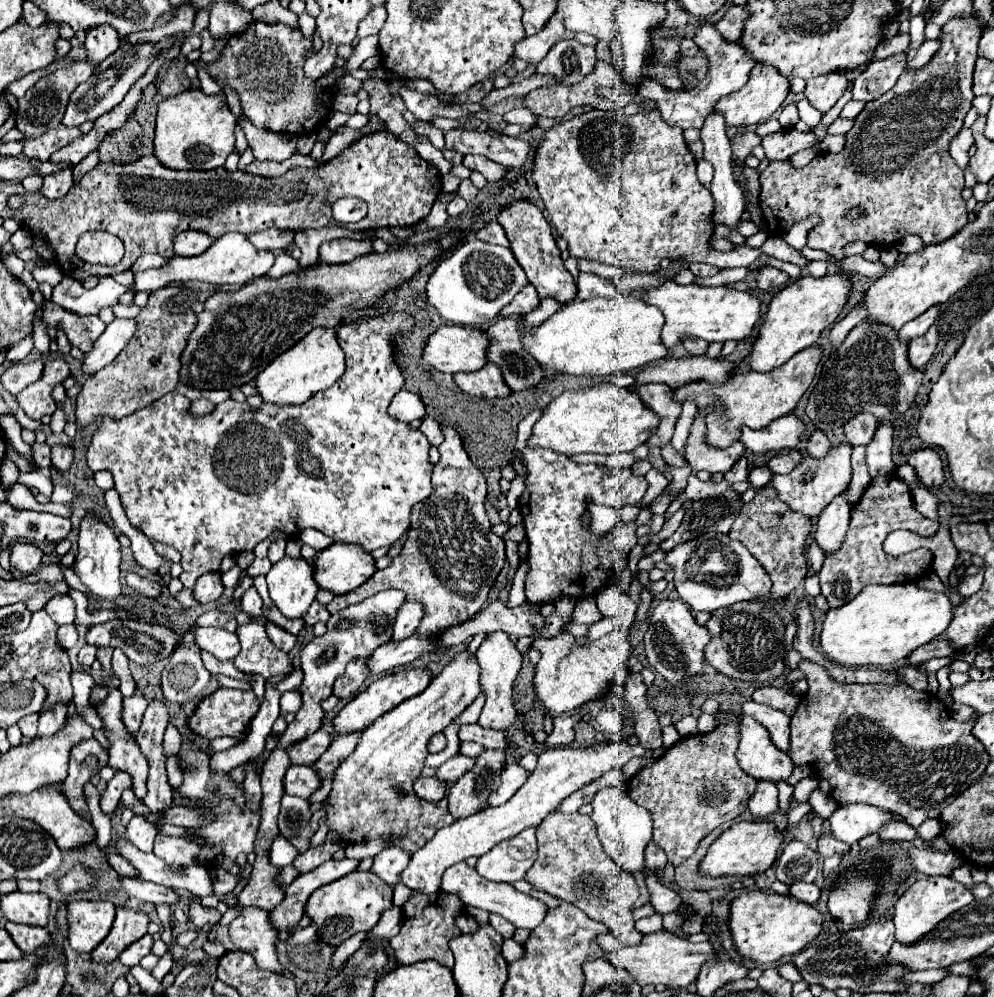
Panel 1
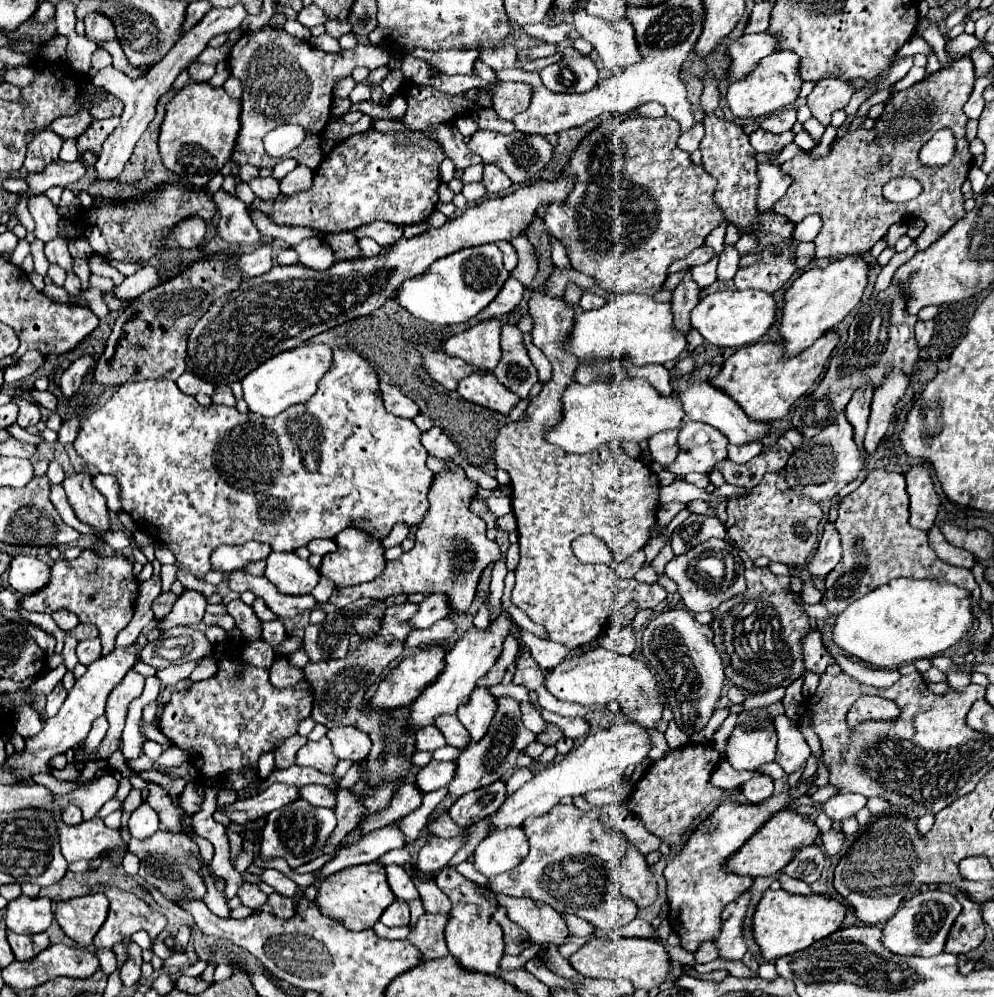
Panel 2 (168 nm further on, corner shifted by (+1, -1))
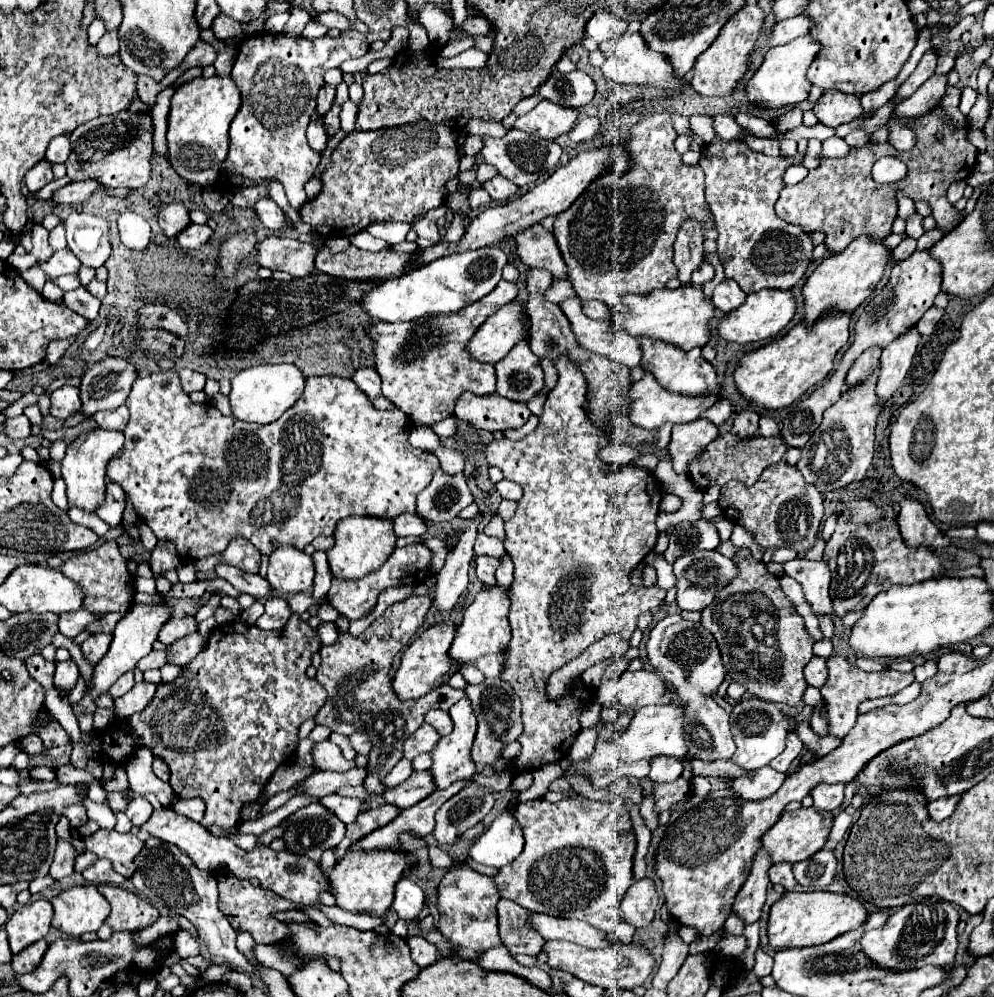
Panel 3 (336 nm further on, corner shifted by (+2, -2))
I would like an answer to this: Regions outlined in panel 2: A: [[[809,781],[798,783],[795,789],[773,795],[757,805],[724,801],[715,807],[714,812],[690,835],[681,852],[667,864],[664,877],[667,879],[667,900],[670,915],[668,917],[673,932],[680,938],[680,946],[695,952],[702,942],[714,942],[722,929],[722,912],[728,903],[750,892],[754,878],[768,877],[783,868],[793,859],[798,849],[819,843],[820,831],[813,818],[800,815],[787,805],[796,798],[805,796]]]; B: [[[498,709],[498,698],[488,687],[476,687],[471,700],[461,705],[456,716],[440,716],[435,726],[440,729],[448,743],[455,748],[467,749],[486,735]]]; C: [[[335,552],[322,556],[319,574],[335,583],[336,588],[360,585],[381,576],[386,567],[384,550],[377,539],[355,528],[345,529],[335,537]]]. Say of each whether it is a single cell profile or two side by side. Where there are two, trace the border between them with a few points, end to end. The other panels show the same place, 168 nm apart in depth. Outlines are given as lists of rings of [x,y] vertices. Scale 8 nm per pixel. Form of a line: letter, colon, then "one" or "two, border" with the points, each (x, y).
A: two, border (786, 808), (775, 812), (721, 865), (727, 871), (748, 875), (753, 878)
B: two, border (456, 715), (456, 718), (473, 742)
C: one

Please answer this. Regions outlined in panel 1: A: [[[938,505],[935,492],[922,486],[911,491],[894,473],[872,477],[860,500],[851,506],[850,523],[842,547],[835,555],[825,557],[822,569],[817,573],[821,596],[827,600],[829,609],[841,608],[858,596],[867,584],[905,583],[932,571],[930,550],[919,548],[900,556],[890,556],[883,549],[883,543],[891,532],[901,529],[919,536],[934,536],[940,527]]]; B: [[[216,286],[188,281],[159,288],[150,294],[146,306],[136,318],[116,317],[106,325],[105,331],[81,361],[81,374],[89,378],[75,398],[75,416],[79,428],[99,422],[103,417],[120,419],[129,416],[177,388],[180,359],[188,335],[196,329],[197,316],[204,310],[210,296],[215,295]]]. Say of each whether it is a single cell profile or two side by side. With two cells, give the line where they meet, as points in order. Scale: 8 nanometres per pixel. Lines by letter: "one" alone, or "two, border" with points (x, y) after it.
A: two, border (911, 491), (913, 505), (925, 517), (937, 521)
B: two, border (133, 319), (135, 329), (123, 348), (110, 363), (89, 376)

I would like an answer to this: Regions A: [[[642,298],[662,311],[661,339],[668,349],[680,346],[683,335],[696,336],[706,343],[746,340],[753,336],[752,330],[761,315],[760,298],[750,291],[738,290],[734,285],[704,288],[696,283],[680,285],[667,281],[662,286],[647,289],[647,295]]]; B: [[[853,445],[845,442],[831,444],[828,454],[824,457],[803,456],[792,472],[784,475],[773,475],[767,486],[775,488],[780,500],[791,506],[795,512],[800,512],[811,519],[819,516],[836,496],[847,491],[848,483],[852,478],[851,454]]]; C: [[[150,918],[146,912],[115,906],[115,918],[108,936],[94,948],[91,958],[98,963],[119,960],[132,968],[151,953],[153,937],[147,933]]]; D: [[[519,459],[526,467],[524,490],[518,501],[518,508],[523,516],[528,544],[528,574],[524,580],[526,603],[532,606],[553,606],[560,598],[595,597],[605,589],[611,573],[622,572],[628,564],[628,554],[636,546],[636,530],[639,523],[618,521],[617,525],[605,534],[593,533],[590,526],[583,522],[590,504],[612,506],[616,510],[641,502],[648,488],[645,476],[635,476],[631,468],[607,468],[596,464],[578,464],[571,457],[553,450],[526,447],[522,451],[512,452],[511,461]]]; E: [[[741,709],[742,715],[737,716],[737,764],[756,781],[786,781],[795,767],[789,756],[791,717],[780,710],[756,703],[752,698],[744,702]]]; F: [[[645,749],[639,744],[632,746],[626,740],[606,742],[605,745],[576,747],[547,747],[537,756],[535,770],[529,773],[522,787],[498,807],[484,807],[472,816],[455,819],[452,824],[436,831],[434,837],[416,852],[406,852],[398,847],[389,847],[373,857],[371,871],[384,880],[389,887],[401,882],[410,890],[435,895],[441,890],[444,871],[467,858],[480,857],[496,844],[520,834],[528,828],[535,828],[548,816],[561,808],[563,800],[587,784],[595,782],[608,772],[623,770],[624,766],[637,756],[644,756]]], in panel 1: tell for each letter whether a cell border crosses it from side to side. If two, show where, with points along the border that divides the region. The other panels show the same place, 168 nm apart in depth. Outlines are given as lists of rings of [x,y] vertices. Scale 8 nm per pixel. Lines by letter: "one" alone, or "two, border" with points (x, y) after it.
A: one
B: one
C: two, border (146, 933), (132, 941), (117, 958)
D: one
E: two, border (742, 715), (744, 713), (751, 715), (765, 728), (771, 741), (781, 751), (788, 754)
F: two, border (412, 853), (407, 866), (400, 874), (401, 881)

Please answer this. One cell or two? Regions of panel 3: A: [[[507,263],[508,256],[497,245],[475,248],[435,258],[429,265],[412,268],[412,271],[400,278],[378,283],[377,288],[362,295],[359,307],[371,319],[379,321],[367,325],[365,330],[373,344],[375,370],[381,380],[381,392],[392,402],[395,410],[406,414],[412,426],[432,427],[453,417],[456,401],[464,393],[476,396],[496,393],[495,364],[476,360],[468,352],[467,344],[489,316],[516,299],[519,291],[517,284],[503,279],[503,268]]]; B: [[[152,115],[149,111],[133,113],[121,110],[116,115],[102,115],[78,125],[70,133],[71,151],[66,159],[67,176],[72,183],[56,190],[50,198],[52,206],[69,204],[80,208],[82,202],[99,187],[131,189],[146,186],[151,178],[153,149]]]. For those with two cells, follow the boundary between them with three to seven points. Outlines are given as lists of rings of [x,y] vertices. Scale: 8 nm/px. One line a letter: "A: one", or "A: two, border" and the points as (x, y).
A: two, border (502, 278), (491, 291), (479, 300), (455, 312), (420, 316), (401, 321), (379, 321)
B: two, border (73, 181), (89, 178), (94, 179), (99, 186)

